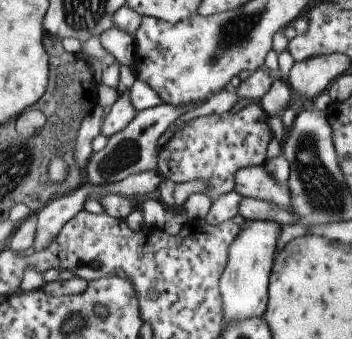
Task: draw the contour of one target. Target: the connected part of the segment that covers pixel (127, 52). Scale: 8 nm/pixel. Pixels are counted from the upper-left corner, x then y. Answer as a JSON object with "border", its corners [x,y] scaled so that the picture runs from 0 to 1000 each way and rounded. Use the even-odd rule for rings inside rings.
{"border":[[[318,77],[281,106],[290,145],[341,195],[369,198],[384,180],[381,106]]]}

